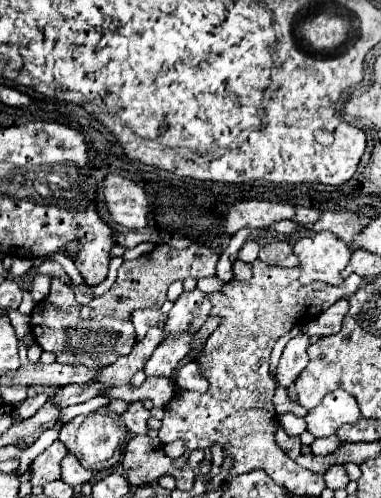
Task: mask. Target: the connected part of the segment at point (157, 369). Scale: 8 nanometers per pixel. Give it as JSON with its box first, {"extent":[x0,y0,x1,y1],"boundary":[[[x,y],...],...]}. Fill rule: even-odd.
{"extent":[144,335,194,377],"boundary":[[[180,335],[178,339],[168,339],[160,343],[144,365],[146,377],[170,377],[180,359],[188,353],[192,339],[194,335]]]}

